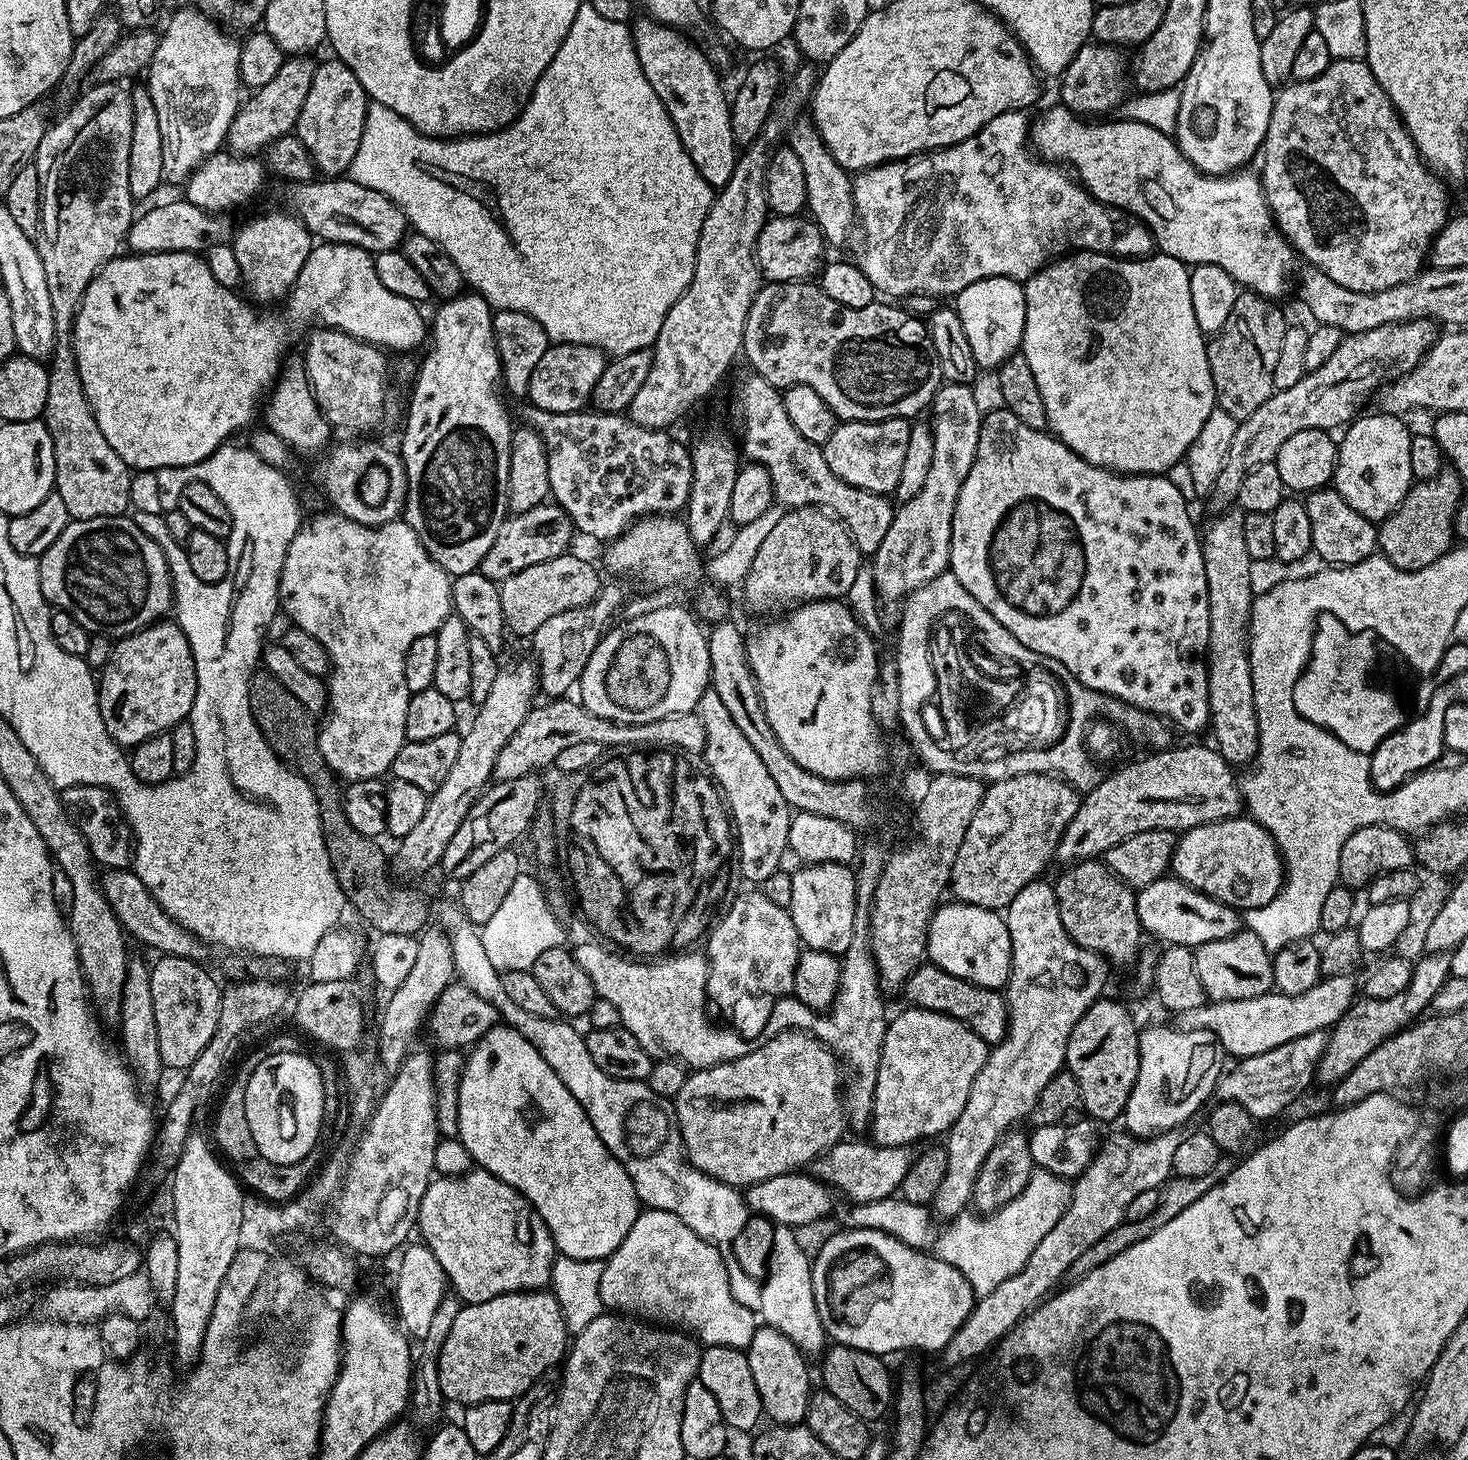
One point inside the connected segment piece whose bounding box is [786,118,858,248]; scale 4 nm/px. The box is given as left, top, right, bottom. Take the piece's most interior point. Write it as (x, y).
(829, 202)

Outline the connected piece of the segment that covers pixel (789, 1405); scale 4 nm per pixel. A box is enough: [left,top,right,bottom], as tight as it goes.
[746,1326,808,1425]

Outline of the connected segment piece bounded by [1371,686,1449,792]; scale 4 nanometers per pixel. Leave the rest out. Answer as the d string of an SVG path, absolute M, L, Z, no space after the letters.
M1434 686L1429 693L1428 706L1419 716L1415 715L1398 731L1383 739L1371 754L1371 780L1380 792L1392 792L1405 781L1433 767L1446 750L1445 708L1449 704L1448 696Z

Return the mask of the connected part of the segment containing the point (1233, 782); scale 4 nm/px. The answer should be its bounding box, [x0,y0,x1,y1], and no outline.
[1055,744,1242,866]

